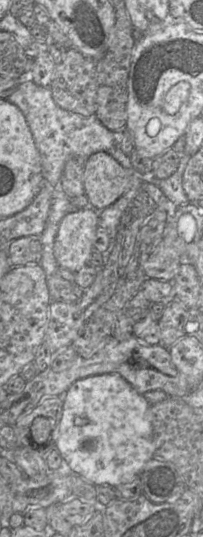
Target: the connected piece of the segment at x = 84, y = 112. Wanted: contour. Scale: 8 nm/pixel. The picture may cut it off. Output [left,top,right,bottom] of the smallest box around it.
[48,48,97,117]

